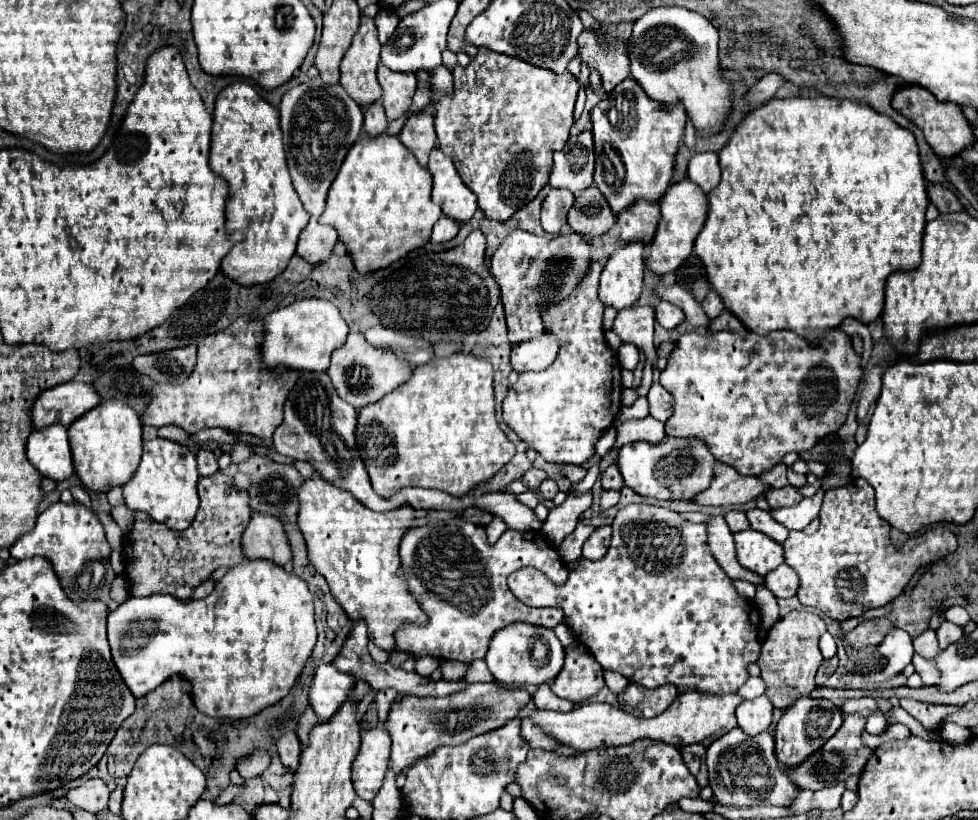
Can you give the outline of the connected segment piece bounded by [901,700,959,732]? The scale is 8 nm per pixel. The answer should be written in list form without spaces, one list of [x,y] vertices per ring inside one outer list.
[[[901,700],[901,708],[905,708],[913,718],[917,718],[929,732],[937,732],[941,720],[959,710],[959,706],[935,706],[935,704],[923,704],[917,700]]]

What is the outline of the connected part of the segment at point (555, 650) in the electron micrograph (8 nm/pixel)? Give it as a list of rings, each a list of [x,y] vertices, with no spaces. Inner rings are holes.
[[[513,622],[511,626],[497,630],[489,642],[485,662],[493,678],[501,684],[521,686],[521,684],[543,684],[551,682],[563,668],[563,646],[553,630],[545,626],[531,626],[527,622]]]

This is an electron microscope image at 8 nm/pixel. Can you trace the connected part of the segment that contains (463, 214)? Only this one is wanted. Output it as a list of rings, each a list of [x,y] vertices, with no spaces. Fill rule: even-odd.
[[[435,146],[427,168],[433,174],[433,200],[441,206],[443,214],[457,222],[467,222],[477,210],[477,198],[459,178],[451,158]]]

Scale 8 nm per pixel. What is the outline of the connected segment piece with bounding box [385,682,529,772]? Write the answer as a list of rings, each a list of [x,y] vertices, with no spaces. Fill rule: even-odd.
[[[473,682],[467,684],[465,690],[459,690],[443,698],[403,696],[397,704],[393,704],[389,718],[385,722],[385,728],[393,740],[391,768],[395,772],[401,772],[415,760],[429,756],[441,744],[461,744],[477,734],[495,730],[503,726],[503,722],[515,718],[527,702],[529,694],[525,690],[509,690],[505,686],[497,686],[495,682]]]

